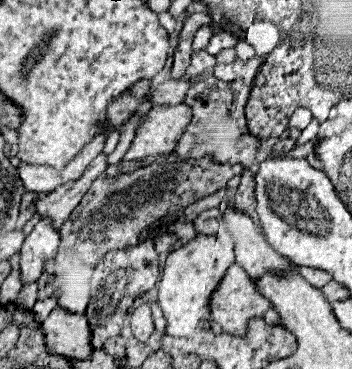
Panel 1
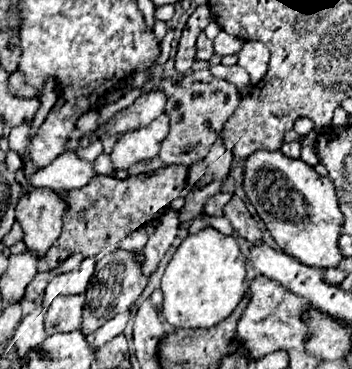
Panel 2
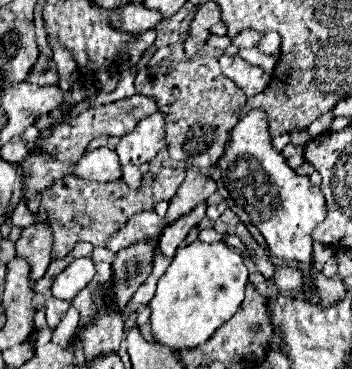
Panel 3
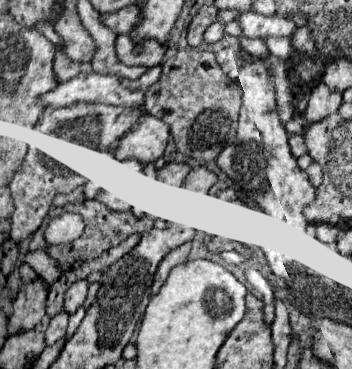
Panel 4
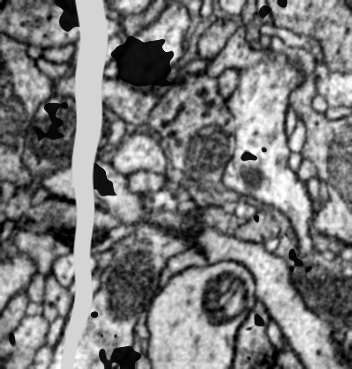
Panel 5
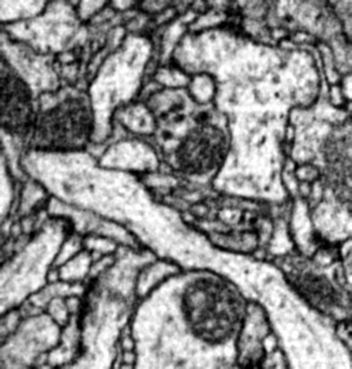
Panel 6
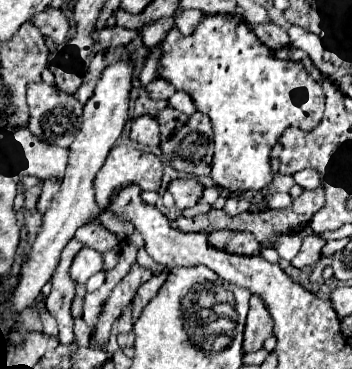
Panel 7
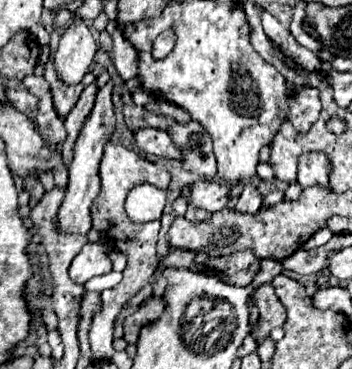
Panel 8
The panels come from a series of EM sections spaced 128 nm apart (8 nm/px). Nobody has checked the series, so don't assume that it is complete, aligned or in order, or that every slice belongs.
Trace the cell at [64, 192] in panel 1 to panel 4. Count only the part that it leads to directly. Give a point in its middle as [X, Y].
[30, 307]

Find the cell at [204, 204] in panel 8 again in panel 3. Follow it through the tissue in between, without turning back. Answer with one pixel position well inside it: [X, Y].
[103, 166]

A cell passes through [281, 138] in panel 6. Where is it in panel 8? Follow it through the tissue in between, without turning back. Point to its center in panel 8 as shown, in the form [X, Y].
[240, 100]

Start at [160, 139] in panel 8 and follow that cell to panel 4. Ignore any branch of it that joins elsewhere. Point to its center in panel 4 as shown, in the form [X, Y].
[110, 89]

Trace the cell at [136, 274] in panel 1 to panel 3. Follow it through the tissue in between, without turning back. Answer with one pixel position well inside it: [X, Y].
[105, 337]

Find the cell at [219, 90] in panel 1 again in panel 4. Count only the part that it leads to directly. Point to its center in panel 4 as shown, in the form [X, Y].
[199, 100]

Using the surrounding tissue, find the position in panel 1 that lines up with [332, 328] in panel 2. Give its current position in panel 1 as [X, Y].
[325, 325]

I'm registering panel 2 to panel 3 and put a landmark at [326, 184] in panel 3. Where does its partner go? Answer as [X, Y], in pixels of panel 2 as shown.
[334, 180]

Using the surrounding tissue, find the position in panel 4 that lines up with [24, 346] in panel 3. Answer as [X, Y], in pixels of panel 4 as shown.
[27, 367]

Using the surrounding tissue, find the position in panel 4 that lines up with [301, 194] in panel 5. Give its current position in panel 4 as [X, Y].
[290, 174]

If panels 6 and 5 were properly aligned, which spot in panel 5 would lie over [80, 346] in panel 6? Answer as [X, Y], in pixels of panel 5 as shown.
[87, 348]

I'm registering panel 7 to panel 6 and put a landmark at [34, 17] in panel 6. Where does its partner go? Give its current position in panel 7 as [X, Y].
[35, 13]

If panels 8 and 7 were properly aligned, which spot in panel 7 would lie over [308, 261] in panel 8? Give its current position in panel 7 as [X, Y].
[302, 260]

